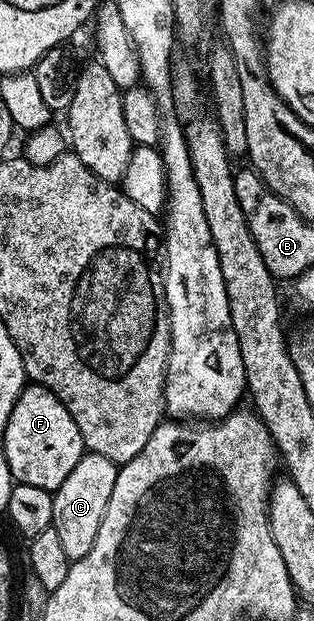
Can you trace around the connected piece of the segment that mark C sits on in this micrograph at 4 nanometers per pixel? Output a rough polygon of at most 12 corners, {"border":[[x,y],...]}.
{"border":[[82,453],[53,493],[70,562],[99,535],[119,466]]}

